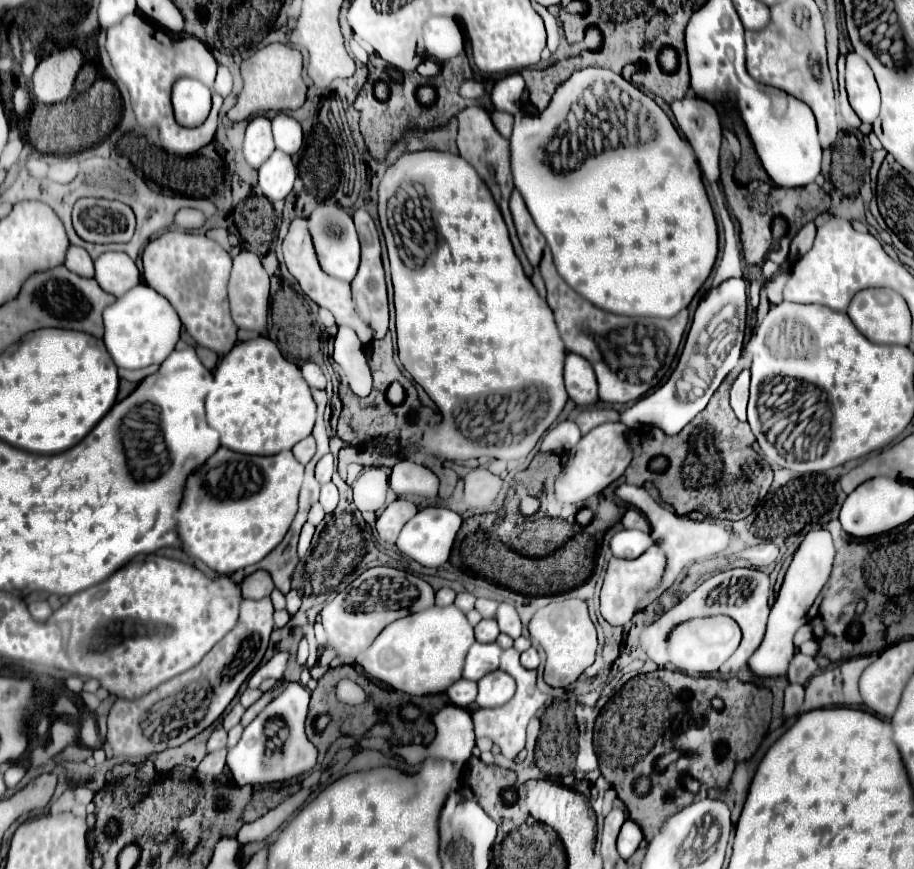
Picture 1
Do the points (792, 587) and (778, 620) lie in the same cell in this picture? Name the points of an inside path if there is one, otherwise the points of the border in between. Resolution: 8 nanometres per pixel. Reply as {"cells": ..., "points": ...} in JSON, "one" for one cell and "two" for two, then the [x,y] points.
{"cells":"one","points":[[787,604]]}

